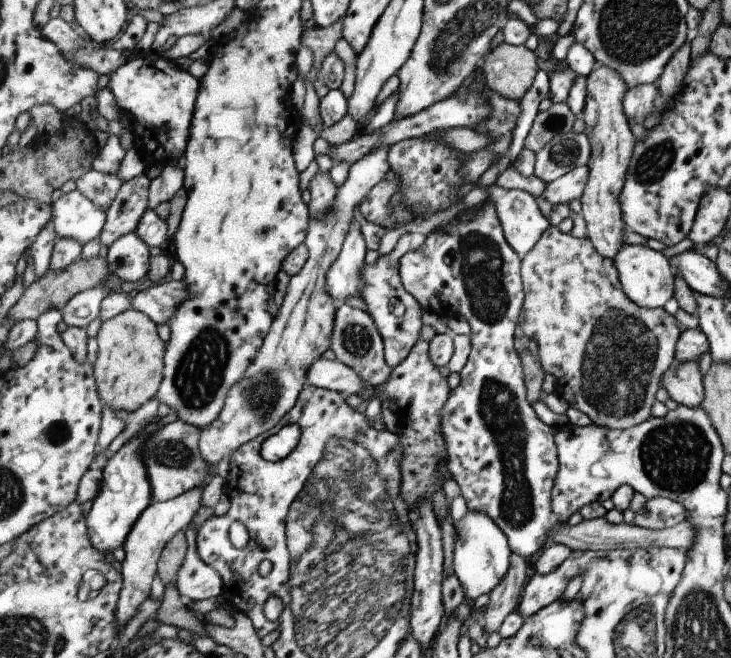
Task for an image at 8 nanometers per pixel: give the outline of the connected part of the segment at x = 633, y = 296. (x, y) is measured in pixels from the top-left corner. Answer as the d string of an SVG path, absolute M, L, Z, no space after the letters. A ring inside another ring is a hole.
M625 245L615 257L617 270L620 272L620 281L629 298L638 305L647 308L663 306L673 294L673 270L667 258L659 251L654 251L646 245Z

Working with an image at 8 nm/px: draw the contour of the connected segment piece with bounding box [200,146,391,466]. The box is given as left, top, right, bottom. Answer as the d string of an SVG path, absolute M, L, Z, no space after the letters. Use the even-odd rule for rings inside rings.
M385 146L377 149L352 164L347 180L339 187L338 201L332 212L323 221L310 220L305 236L310 259L299 274L290 278L273 328L244 378L229 391L220 418L200 431L200 451L211 466L229 458L232 452L244 444L279 425L284 416L296 407L301 391L308 382L309 369L325 356L327 350L332 350L339 304L326 289L327 273L344 247L354 219L355 206L358 204L359 207L372 188L390 171L390 148Z

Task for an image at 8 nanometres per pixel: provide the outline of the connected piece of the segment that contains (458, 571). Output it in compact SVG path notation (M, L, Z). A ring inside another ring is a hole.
M469 511L455 522L456 545L454 550L454 573L463 585L466 598L475 600L490 592L503 582L512 564L512 545L505 531L486 512Z

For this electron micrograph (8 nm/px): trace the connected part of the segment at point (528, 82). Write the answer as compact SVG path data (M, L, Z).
M502 42L488 52L482 66L489 88L516 101L531 90L540 62L535 50Z

